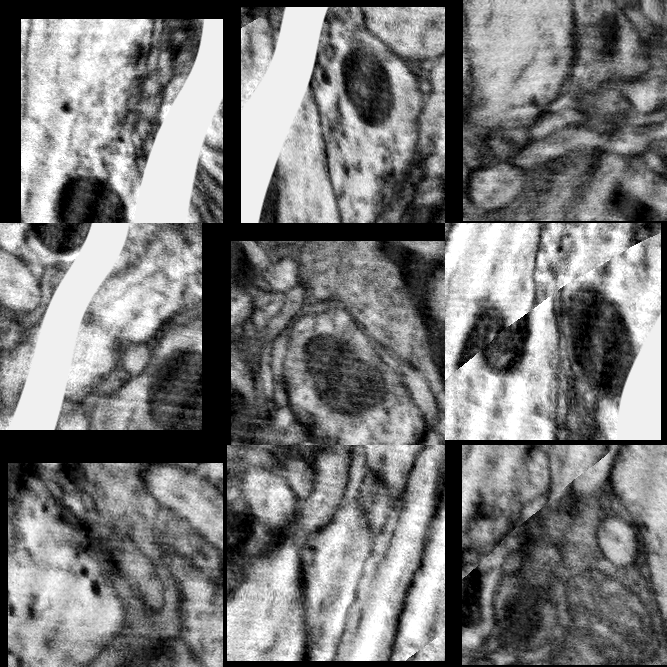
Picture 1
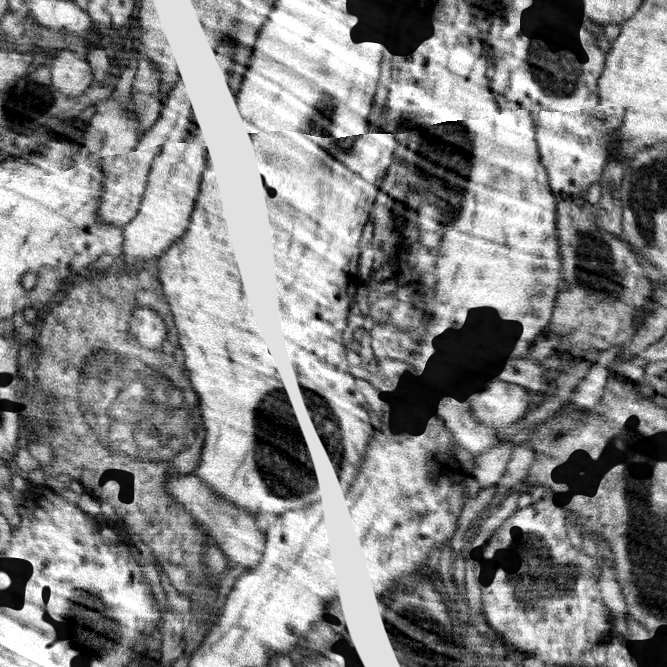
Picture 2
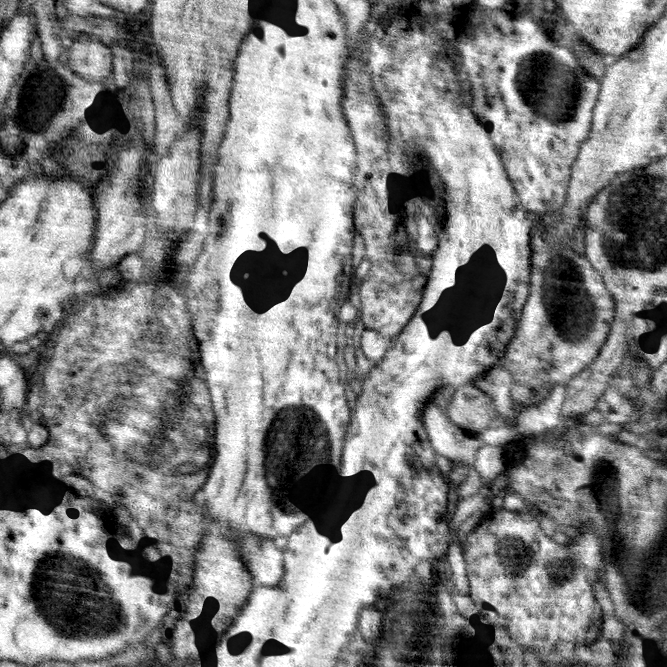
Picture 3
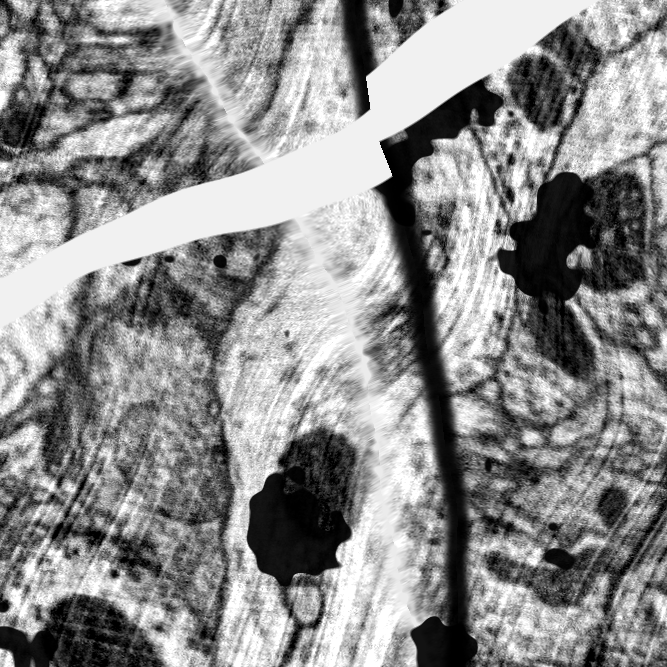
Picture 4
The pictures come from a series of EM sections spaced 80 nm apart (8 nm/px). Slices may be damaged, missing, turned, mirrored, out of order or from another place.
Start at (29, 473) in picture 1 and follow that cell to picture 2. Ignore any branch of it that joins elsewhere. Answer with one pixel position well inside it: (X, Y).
(73, 606)

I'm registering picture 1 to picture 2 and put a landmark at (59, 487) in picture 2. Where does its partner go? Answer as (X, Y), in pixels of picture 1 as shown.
(40, 473)

